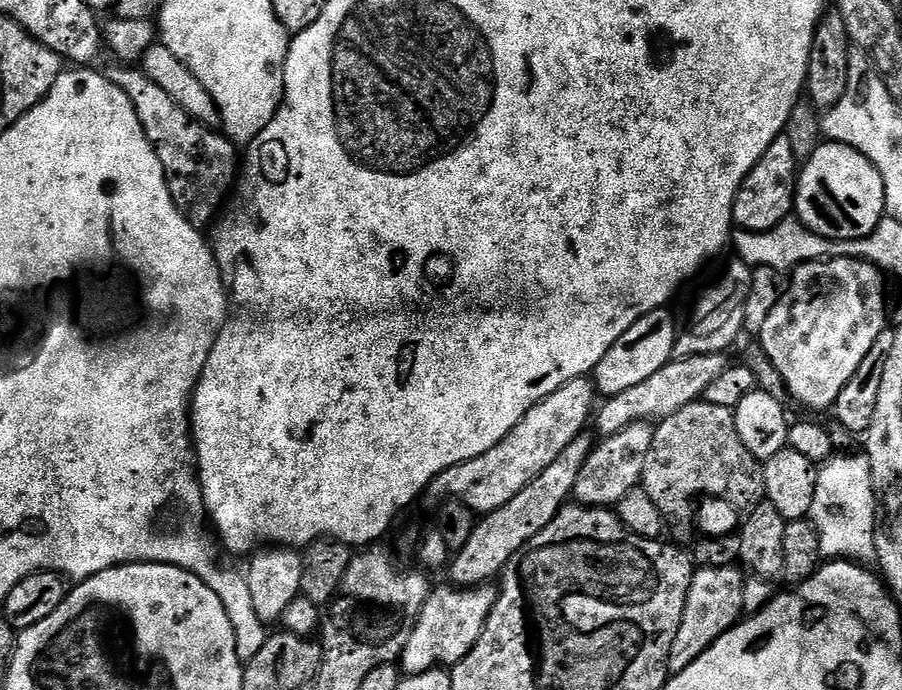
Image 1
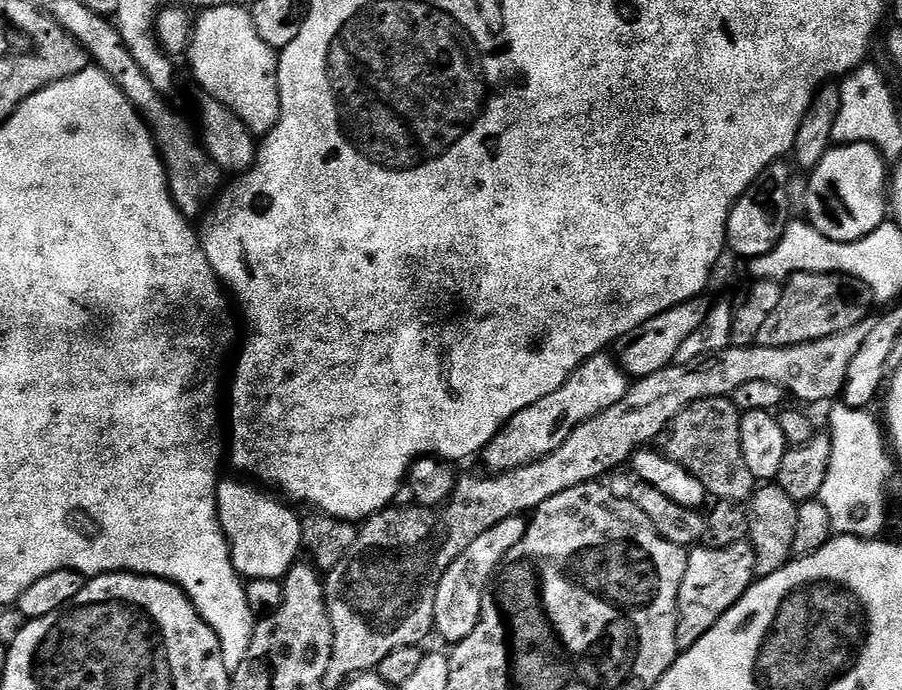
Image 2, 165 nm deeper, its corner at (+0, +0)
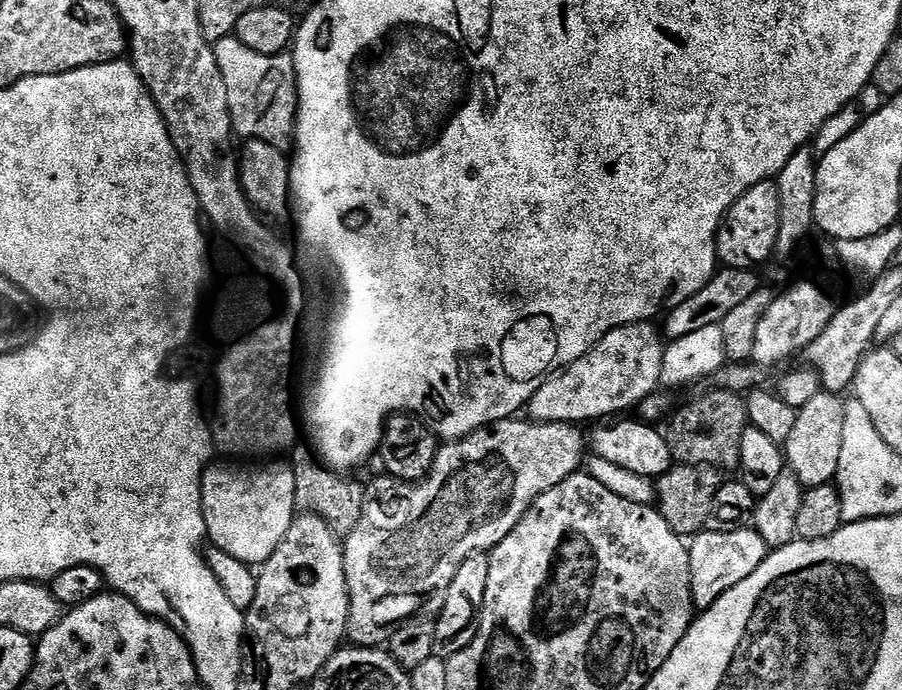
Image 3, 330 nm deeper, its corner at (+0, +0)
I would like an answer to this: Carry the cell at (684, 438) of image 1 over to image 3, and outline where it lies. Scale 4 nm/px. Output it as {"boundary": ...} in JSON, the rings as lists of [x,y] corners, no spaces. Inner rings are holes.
{"boundary":[[[723,390],[711,391],[690,401],[673,418],[672,425],[666,428],[673,461],[717,470],[739,469],[742,434],[750,426],[748,405],[743,395]]]}

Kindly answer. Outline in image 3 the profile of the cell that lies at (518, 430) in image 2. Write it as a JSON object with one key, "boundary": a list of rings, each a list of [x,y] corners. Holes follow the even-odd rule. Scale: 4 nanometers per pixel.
{"boundary":[[[652,322],[627,324],[610,330],[610,334],[601,338],[586,356],[551,376],[528,399],[527,415],[537,424],[580,426],[583,420],[600,422],[627,413],[624,412],[627,408],[635,409],[661,387],[665,347],[666,340],[661,329]]]}

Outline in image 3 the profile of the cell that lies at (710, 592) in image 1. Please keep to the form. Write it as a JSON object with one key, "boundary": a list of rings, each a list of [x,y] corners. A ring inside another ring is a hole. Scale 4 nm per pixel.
{"boundary":[[[755,527],[739,528],[733,532],[727,530],[705,530],[699,532],[691,541],[690,574],[692,575],[692,602],[697,609],[703,610],[714,606],[726,590],[738,586],[742,578],[750,578],[759,564],[768,557],[769,546],[762,542]]]}

